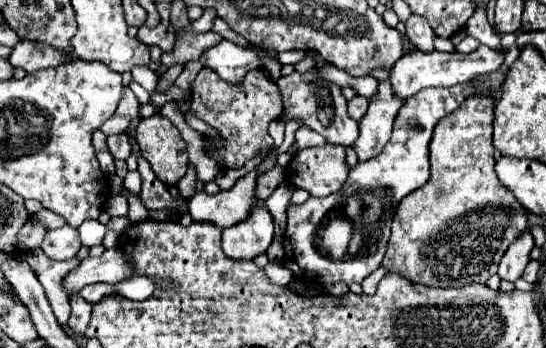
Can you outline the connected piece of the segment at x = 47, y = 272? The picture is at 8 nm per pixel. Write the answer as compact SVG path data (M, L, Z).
M37 248L27 254L27 262L35 270L39 282L43 284L45 294L53 306L55 318L59 320L59 324L67 324L67 320L69 320L69 294L63 288L63 280L65 280L63 276L67 272L71 272L73 268L77 268L81 260L71 258L65 262L57 262L57 260L47 258L43 254L43 250Z

